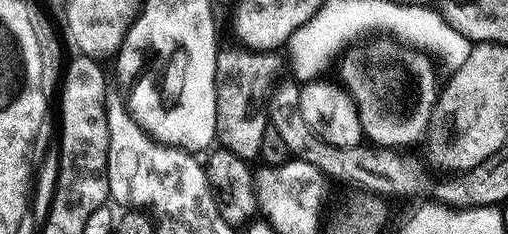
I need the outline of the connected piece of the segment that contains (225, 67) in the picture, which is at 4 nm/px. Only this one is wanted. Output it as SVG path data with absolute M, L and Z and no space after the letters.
M243 46L238 47L231 48L228 52L227 49L220 51L217 58L215 135L222 147L251 162L260 155L261 138L264 137L265 126L269 123L269 89L276 83L275 75L279 72L279 60L274 51L260 52L248 50Z

